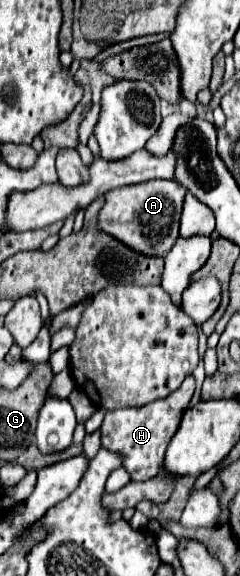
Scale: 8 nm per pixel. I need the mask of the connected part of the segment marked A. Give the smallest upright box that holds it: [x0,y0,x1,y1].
[98,181,186,257]

